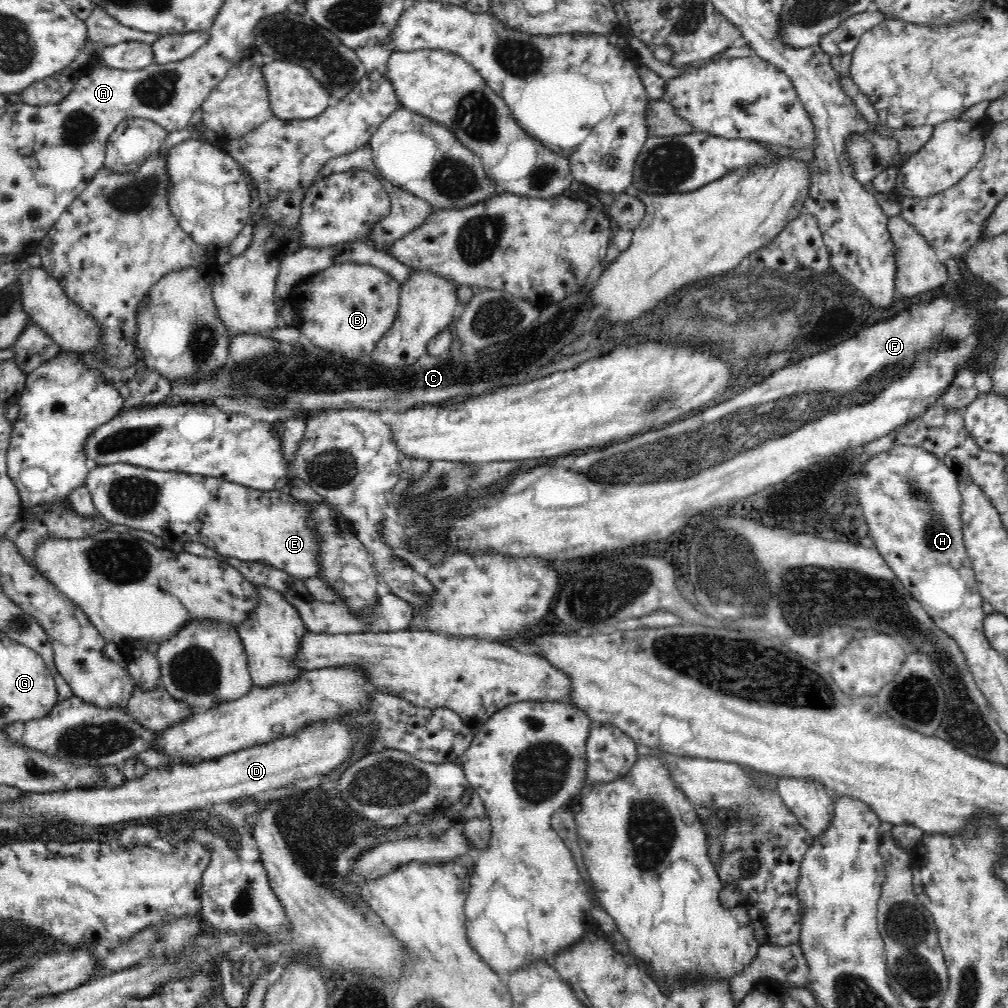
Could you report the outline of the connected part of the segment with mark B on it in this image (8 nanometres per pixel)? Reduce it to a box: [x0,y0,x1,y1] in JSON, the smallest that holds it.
[299,264,400,360]

